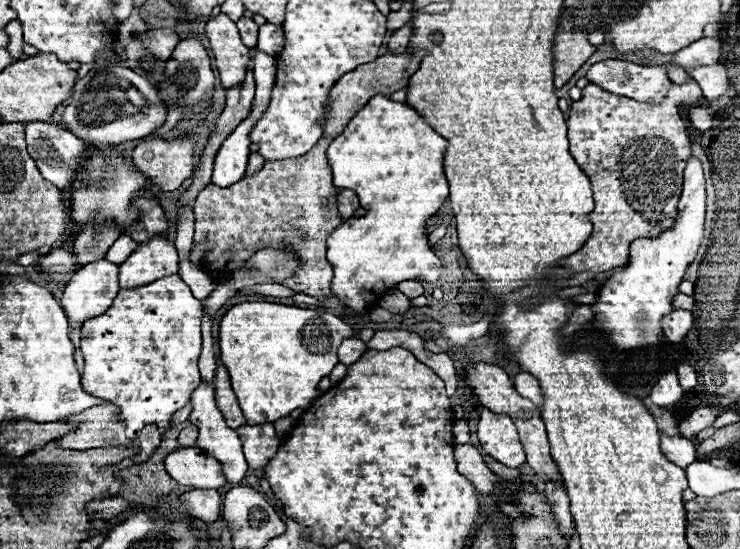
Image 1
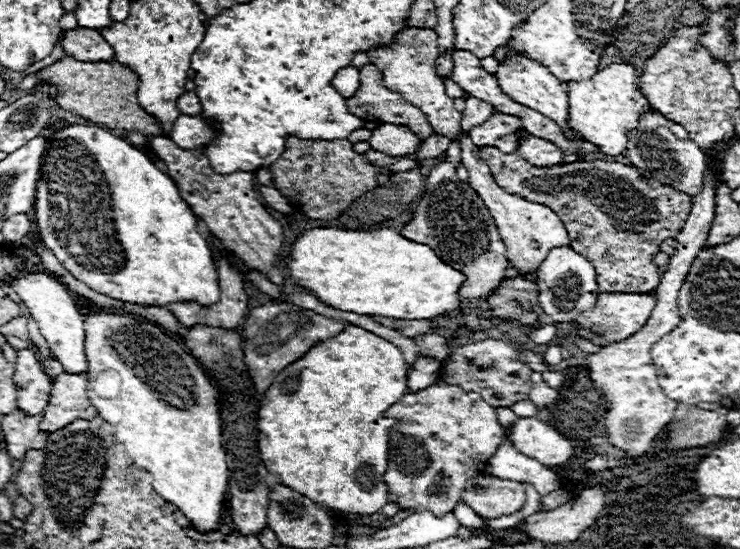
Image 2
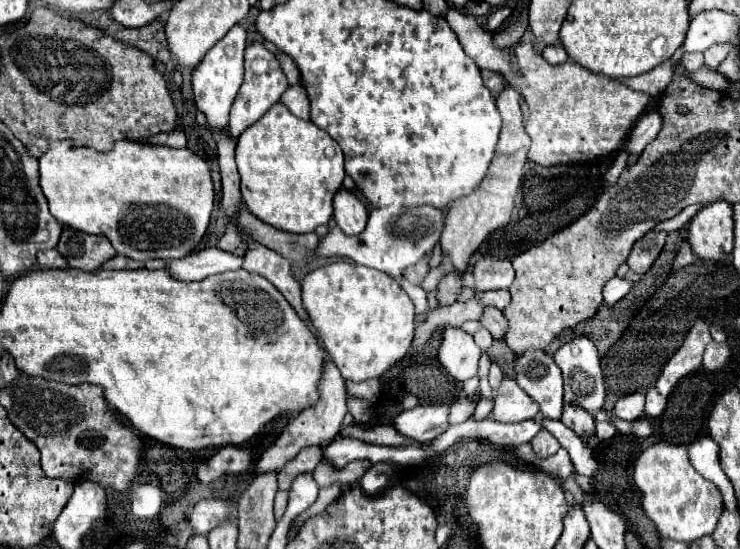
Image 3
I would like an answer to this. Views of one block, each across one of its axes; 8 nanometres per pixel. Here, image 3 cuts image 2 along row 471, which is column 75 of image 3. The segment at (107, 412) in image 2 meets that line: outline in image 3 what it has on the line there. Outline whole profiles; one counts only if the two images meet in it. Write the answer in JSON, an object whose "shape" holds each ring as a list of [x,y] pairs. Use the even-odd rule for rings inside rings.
{"shape":[[[122,138],[122,140],[114,142],[114,148],[108,150],[108,152],[98,152],[98,150],[84,148],[84,146],[74,146],[72,140],[50,142],[48,150],[40,156],[40,188],[42,188],[44,196],[48,198],[52,216],[60,224],[66,224],[66,226],[76,228],[76,230],[86,232],[86,234],[102,234],[112,242],[112,246],[116,248],[118,254],[124,254],[124,256],[140,260],[140,262],[146,262],[146,260],[152,260],[152,258],[174,260],[174,258],[184,258],[186,254],[190,254],[190,250],[202,240],[202,236],[204,236],[204,232],[208,228],[208,222],[210,222],[212,208],[214,208],[214,184],[212,184],[212,178],[210,178],[210,168],[206,166],[206,162],[198,154],[194,154],[188,148],[152,146],[152,144],[142,144],[142,142],[128,140],[128,138]]]}

